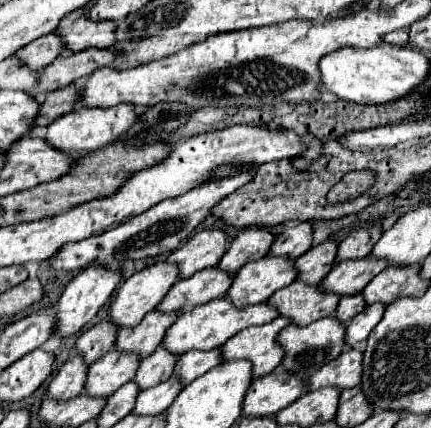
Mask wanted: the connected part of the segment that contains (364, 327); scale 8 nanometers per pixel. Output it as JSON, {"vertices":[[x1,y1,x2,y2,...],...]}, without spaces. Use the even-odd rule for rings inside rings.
{"vertices":[[371,303,371,307,365,307,365,311,361,311,351,321,351,325,347,327,347,347,355,347,359,341,367,339,371,329,383,319,385,307,385,303]]}

